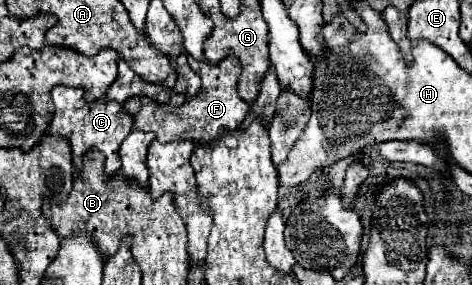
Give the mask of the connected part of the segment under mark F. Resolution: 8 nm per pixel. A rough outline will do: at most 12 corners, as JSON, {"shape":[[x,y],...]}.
{"shape":[[196,60],[200,92],[180,106],[124,102],[134,128],[158,142],[212,140],[250,106],[236,92],[240,62]]}

